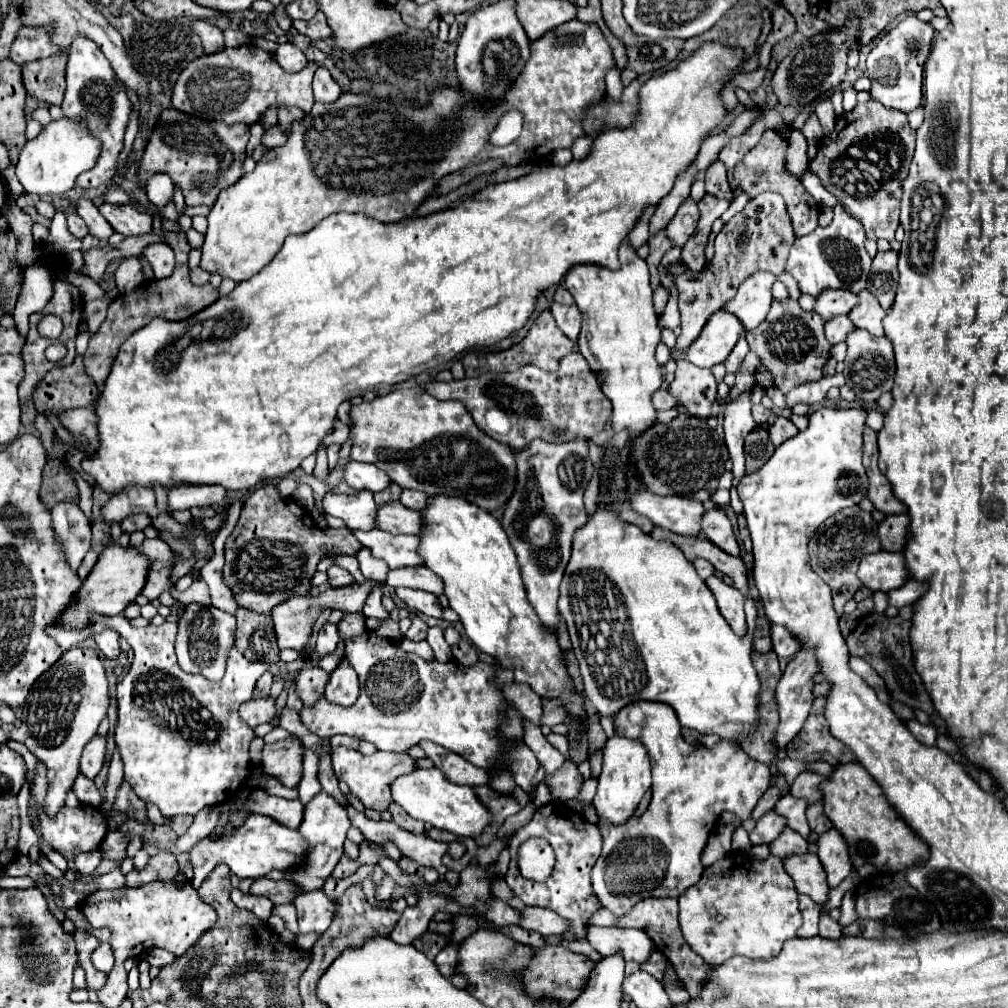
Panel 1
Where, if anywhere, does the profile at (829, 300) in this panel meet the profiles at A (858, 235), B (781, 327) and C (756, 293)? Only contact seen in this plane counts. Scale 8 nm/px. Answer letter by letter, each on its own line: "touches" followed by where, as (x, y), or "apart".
A: touches (837, 288)
B: touches (819, 315)
C: apart

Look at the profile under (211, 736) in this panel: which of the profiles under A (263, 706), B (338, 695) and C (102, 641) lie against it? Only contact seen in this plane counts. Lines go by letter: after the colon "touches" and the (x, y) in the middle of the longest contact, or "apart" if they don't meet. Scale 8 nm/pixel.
A: touches (240, 716)
B: apart
C: touches (111, 628)

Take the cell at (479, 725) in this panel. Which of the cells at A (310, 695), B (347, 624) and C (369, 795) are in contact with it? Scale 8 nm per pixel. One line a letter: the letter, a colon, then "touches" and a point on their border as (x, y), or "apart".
A: touches (314, 702)
B: touches (357, 634)
C: touches (392, 751)

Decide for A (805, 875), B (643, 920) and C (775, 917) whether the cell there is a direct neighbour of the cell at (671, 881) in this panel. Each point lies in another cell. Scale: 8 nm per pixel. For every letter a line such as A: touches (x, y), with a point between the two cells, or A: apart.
A: apart
B: touches (635, 904)
C: touches (693, 885)

